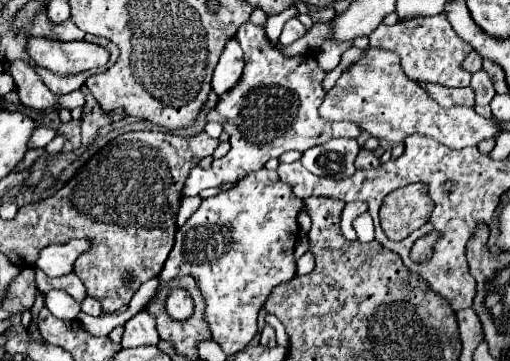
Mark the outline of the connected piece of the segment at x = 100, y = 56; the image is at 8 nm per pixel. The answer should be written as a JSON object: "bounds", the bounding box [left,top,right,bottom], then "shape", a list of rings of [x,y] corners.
{"bounds":[27,37,109,75],"shape":[[[31,37],[27,49],[37,65],[59,75],[97,69],[109,61],[109,51],[93,43],[45,43],[45,39]]]}

